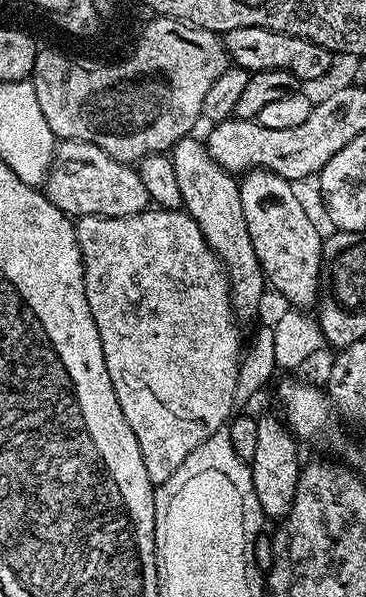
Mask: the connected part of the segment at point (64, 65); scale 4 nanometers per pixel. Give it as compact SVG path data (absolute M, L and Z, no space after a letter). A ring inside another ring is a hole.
M153 18L149 28L145 28L141 34L144 37L144 43L141 44L139 60L137 62L127 62L126 64L84 64L83 62L70 62L69 60L57 60L55 55L42 55L39 60L35 60L33 75L31 77L35 86L35 98L39 98L39 110L43 110L43 118L47 118L47 126L51 126L54 137L61 140L82 140L91 142L99 146L111 157L112 160L122 162L139 162L145 156L156 156L158 154L168 153L175 147L179 141L190 135L196 126L197 120L202 119L203 98L207 95L207 90L211 90L211 85L215 83L215 78L223 74L227 67L227 53L224 45L218 40L214 33L208 32L206 28L195 28L192 24L186 24L180 20L172 18Z

